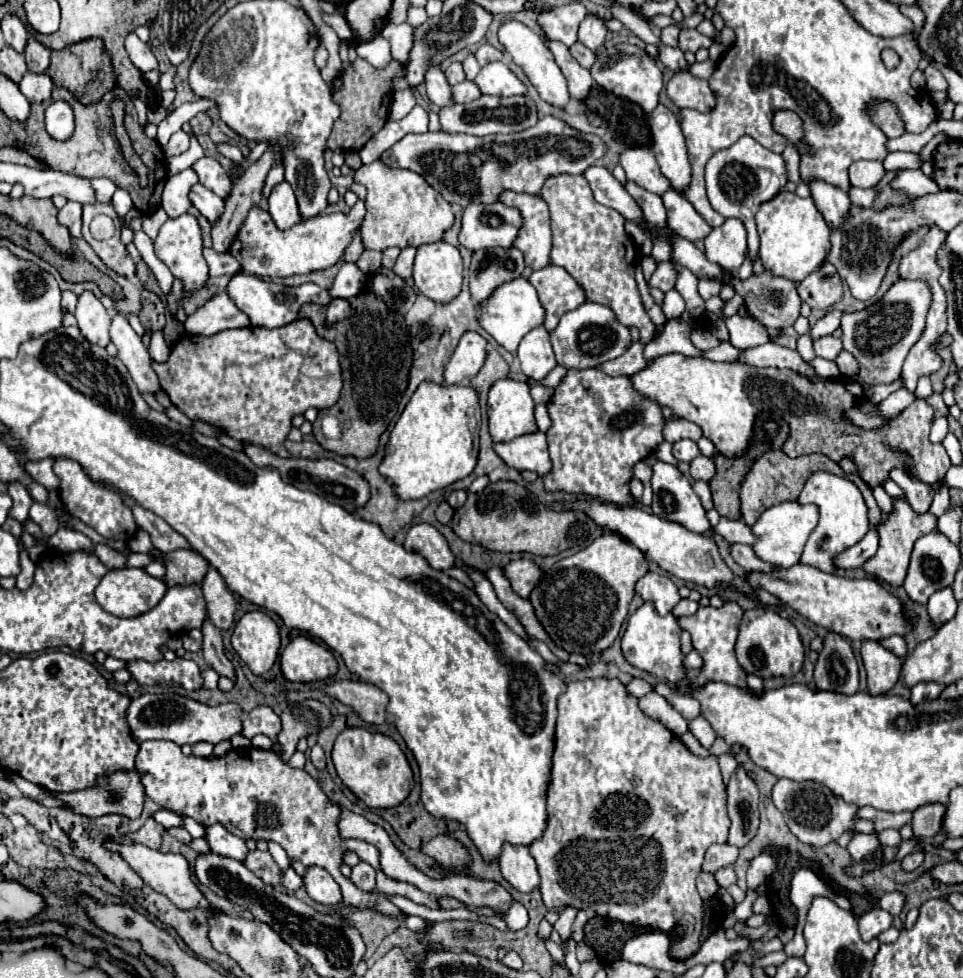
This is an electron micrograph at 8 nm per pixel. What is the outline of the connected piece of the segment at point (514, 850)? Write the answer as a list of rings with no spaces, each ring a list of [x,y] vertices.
[[[504,842],[498,856],[502,876],[520,892],[532,892],[540,884],[536,860],[532,858],[528,846],[512,846]]]

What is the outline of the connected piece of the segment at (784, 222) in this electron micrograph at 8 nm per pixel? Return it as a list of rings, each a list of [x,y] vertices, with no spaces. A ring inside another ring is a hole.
[[[782,190],[776,198],[760,206],[756,224],[760,234],[760,262],[774,276],[782,276],[798,284],[824,264],[830,250],[830,226],[816,210],[812,198],[800,198],[798,194]]]

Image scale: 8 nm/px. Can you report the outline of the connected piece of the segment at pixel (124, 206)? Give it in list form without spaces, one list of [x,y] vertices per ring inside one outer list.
[[[118,188],[118,190],[116,190],[116,194],[112,196],[112,204],[114,204],[114,210],[120,214],[120,222],[124,222],[126,212],[132,208],[132,198],[130,198],[130,192],[128,192],[128,190]]]

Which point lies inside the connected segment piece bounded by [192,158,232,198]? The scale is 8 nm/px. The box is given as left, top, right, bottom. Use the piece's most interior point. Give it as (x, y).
(211, 174)

